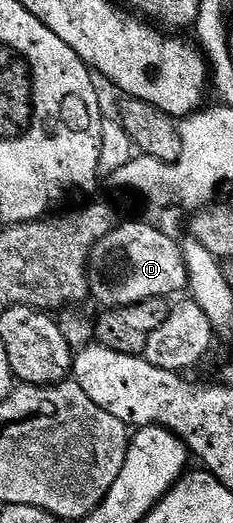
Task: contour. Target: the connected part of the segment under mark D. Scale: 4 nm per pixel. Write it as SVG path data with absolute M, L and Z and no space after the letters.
M117 223L106 238L102 238L92 248L88 258L88 291L91 299L97 300L101 309L125 308L131 304L141 304L150 298L172 298L175 292L184 292L188 287L188 267L184 261L184 249L175 244L166 233L152 224Z

